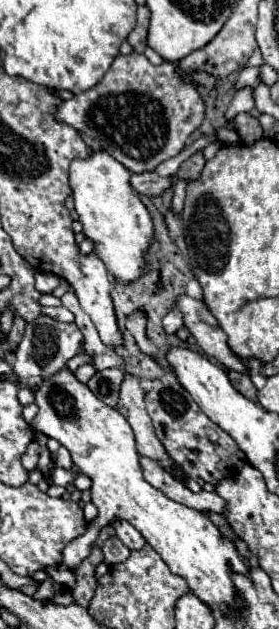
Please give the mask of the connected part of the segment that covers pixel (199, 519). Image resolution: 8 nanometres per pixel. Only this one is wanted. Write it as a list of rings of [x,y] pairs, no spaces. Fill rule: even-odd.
[[[63,369],[59,375],[43,381],[37,389],[33,389],[33,393],[39,413],[31,421],[31,427],[57,439],[71,451],[79,473],[91,479],[91,501],[99,511],[95,521],[87,525],[87,531],[65,547],[59,569],[77,569],[91,553],[97,529],[115,519],[125,519],[147,539],[175,575],[187,579],[189,587],[199,599],[203,599],[203,603],[211,609],[219,609],[221,613],[231,613],[231,607],[235,605],[235,587],[231,587],[227,563],[235,563],[235,569],[243,571],[243,559],[239,559],[235,547],[227,547],[227,543],[219,539],[219,531],[215,531],[215,525],[201,511],[169,499],[145,481],[127,419],[115,407],[101,403],[87,385],[75,379],[69,369]]]

